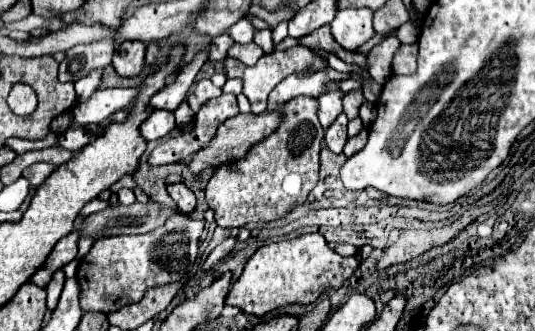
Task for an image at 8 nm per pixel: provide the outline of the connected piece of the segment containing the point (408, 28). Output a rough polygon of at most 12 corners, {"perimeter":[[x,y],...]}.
{"perimeter":[[407,22],[399,27],[395,36],[402,44],[418,41],[419,30]]}

